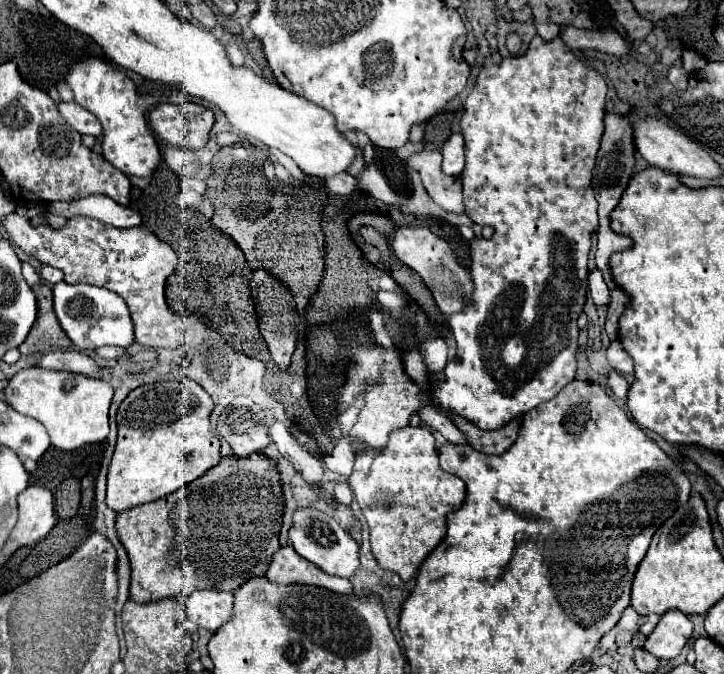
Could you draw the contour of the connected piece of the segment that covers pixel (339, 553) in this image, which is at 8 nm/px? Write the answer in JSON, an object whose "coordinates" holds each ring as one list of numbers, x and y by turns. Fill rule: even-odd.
{"coordinates":[[302,508,294,512,292,518,292,528,288,532,290,544,292,548,306,558,308,562,316,564,318,568,322,568,328,574,334,576,342,576,342,578,350,578,354,574,354,570,360,566,358,560,358,544,354,542,354,538,350,536,348,530,344,530,330,514,322,512,322,510,314,510,314,508]]}

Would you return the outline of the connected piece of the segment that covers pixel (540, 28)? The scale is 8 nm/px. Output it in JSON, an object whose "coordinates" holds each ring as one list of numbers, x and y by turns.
{"coordinates":[[535,23,538,36,542,36,544,40,554,40,556,36,560,36,560,28,556,24,538,24]]}

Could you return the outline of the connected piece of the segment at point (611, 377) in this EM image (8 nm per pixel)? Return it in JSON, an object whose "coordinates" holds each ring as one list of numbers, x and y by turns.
{"coordinates":[[610,372,608,374,608,388,616,394,616,398,624,400,626,398,626,392,628,392,628,382,618,374,618,372]]}

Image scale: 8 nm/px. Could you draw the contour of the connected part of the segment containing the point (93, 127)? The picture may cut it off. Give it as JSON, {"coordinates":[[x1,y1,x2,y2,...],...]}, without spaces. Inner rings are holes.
{"coordinates":[[58,102,58,112,76,132,100,136,100,122,82,106,78,106,74,102]]}

